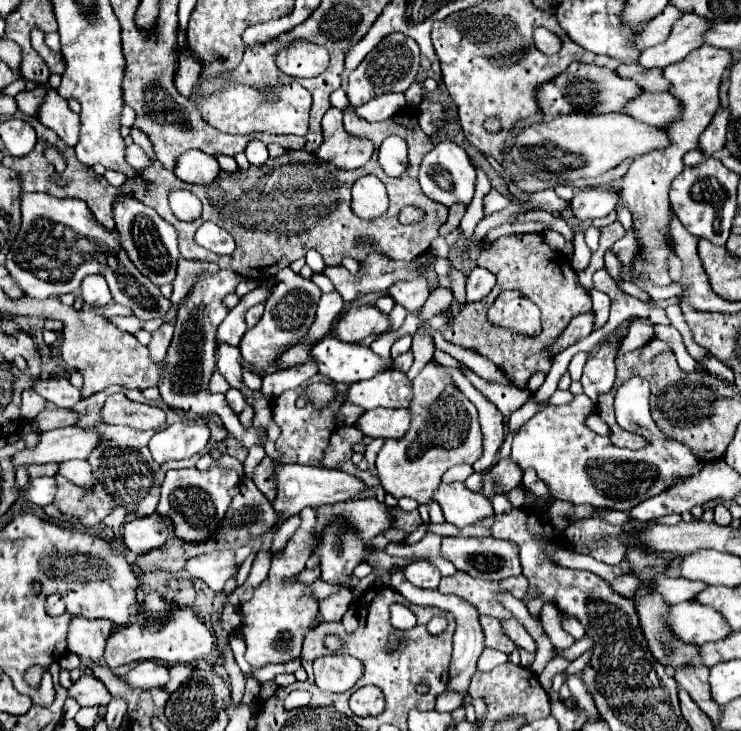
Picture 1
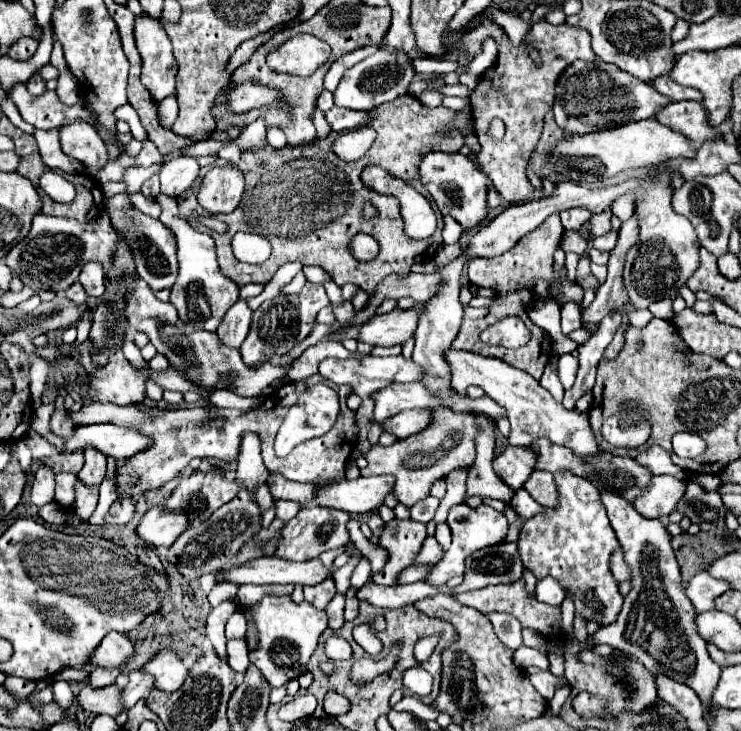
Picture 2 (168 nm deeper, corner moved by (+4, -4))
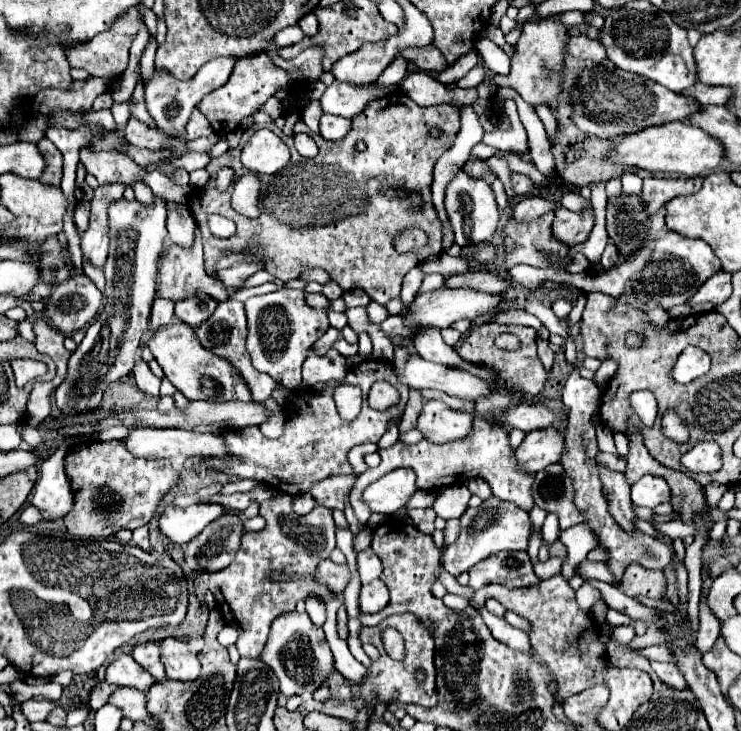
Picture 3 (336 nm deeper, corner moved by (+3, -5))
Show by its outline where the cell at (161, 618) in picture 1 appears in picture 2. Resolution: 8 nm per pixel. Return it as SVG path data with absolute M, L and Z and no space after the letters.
M116 666L116 670L104 670L104 668L94 668L90 672L90 682L88 686L110 686L114 684L116 676L122 672L122 666Z

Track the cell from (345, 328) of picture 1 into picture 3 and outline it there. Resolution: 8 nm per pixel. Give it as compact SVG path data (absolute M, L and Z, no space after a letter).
M439 287L439 289L433 289L433 291L427 291L427 293L421 293L415 303L411 305L411 311L409 315L405 317L405 325L409 331L413 331L411 325L421 325L421 327L451 327L455 321L459 319L477 319L477 317L483 317L487 313L493 313L497 311L499 305L505 303L505 297L503 295L491 295L491 293L481 293L481 291L475 291L475 289L469 289L469 287L461 287L461 289L451 289L451 287Z

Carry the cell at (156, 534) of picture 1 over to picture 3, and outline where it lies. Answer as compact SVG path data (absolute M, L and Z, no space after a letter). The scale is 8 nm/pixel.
M201 503L189 507L169 505L165 513L159 517L159 529L173 543L183 545L189 539L197 537L209 523L213 523L213 519L219 519L227 513L231 511L217 503Z

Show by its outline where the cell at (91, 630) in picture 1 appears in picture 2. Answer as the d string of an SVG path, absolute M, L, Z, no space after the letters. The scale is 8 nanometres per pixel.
M108 632L100 646L96 646L96 650L90 654L88 658L88 664L98 664L102 668L112 668L112 666L118 666L122 662L126 662L130 656L132 656L134 648L130 644L130 640L120 634L120 632Z

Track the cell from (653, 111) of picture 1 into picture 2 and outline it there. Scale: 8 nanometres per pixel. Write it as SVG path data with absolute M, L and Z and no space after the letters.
M670 102L658 110L654 118L672 130L678 130L692 142L706 142L720 136L710 128L704 106L700 102Z

